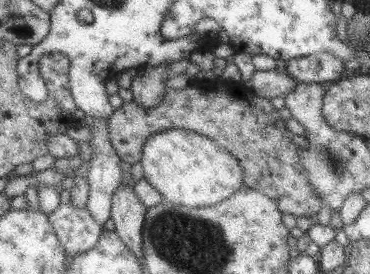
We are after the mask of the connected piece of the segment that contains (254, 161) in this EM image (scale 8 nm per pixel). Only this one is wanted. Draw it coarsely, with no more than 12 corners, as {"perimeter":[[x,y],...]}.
{"perimeter":[[240,82],[167,89],[105,122],[139,163],[152,135],[182,129],[231,153],[243,184],[279,213],[323,206],[269,99]]}

